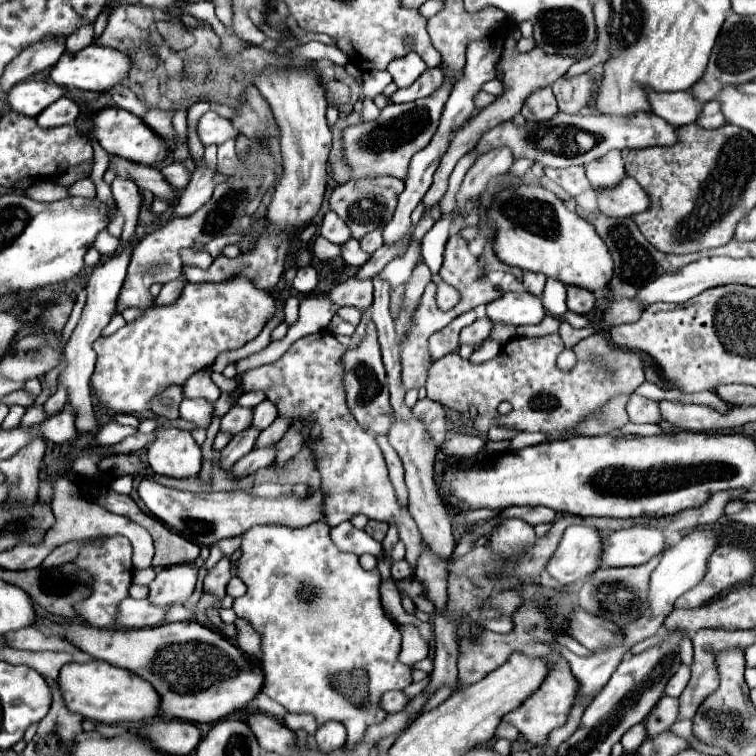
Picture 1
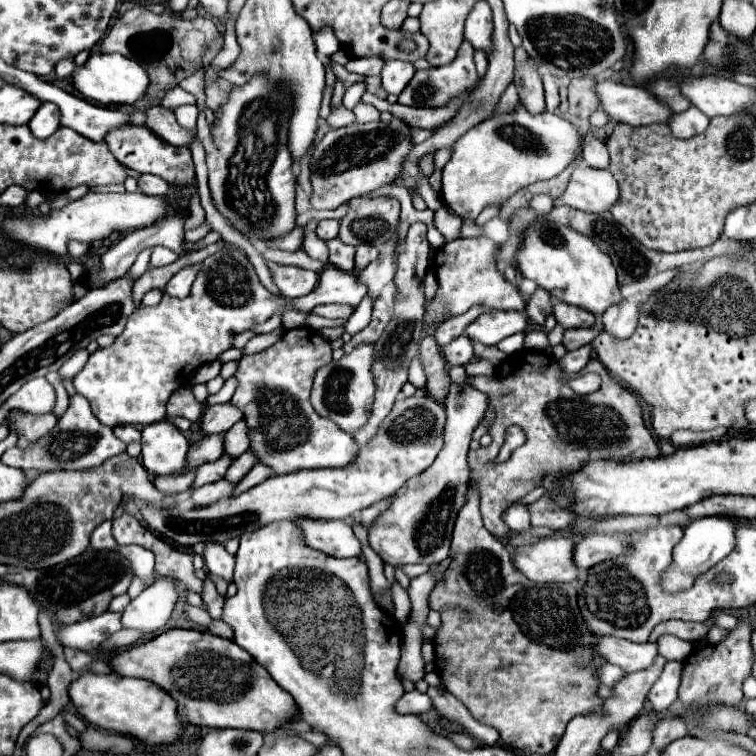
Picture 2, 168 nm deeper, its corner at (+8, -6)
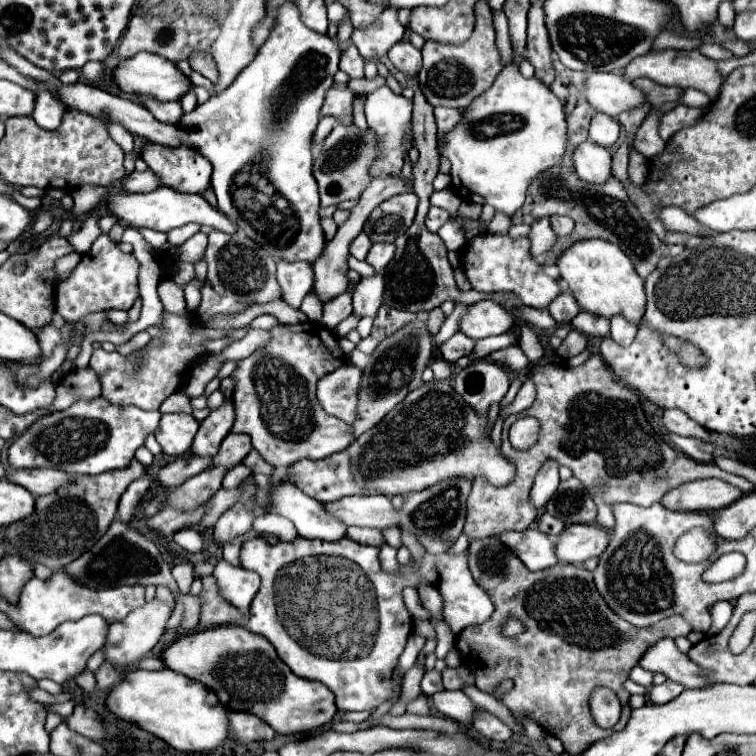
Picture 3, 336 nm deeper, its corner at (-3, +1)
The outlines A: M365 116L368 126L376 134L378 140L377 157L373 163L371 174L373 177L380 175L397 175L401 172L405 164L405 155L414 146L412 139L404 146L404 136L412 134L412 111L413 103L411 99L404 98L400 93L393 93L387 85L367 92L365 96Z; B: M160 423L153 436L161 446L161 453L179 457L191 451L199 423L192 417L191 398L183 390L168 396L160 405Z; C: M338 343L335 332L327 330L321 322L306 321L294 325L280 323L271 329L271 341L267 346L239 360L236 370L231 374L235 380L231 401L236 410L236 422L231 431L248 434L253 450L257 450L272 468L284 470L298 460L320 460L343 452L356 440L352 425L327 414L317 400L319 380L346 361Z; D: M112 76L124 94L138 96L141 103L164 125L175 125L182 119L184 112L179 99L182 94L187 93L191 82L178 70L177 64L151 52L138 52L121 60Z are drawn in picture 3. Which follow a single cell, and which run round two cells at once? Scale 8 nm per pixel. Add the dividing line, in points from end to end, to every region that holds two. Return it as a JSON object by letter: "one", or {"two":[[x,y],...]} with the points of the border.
{"A":"one","B":{"two":[[161,414],[167,412],[191,414]]},"C":"one","D":{"two":[[140,99],[144,96],[150,96],[163,100],[178,100]]}}

